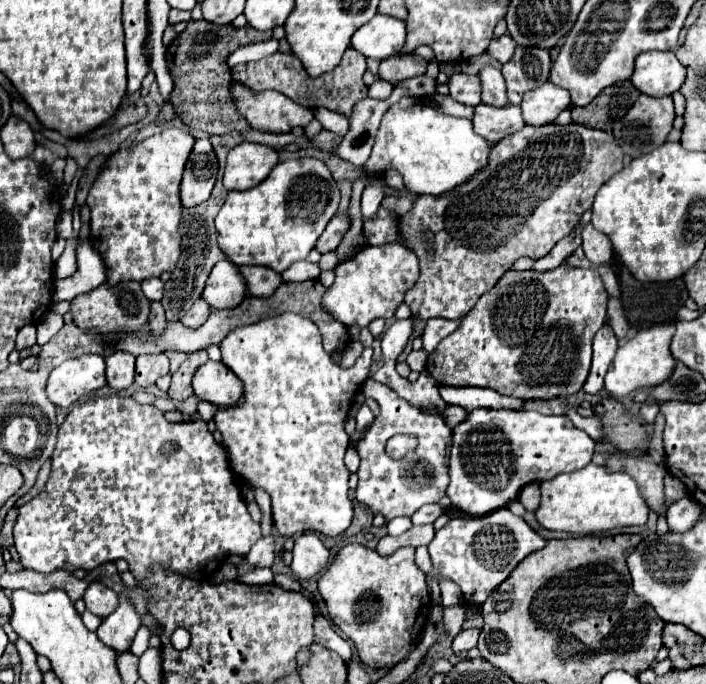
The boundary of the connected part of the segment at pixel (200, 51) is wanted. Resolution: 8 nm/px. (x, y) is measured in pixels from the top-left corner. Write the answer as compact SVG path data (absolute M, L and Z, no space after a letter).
M206 20L188 22L186 30L178 34L178 38L168 46L166 52L168 72L172 74L174 80L174 90L170 92L168 102L174 106L174 112L182 118L182 122L188 128L204 130L208 134L228 134L232 130L246 132L250 128L250 124L244 120L244 116L240 116L234 104L232 78L230 78L230 68L226 64L226 58L240 46L264 42L270 38L272 38L270 30L260 32L254 30L252 26L232 28L230 24L218 26Z

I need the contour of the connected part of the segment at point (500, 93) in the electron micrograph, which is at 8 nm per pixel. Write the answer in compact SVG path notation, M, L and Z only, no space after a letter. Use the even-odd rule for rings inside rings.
M484 66L478 76L482 80L482 102L484 104L500 106L500 108L510 104L506 98L506 84L504 84L504 76L500 70L492 66Z

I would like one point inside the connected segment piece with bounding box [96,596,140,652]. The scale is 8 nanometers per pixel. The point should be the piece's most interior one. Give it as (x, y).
(118, 630)

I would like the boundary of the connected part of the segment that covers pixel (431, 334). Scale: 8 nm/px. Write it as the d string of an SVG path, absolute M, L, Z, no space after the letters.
M432 318L426 322L426 330L422 334L422 340L424 340L424 352L426 354L432 354L432 350L438 346L438 342L448 336L454 328L458 328L462 318L458 320L446 320L446 318Z

